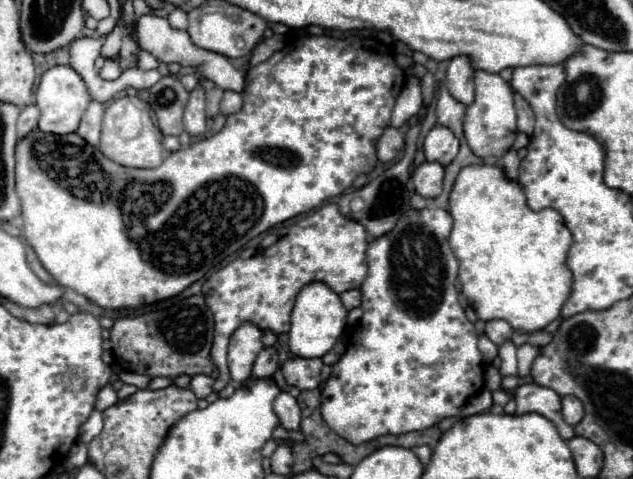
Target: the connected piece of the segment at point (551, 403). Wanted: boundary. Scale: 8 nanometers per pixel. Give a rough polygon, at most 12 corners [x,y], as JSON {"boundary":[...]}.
{"boundary":[[538,384],[516,388],[516,414],[542,414],[564,440],[574,428],[562,420],[560,396]]}

